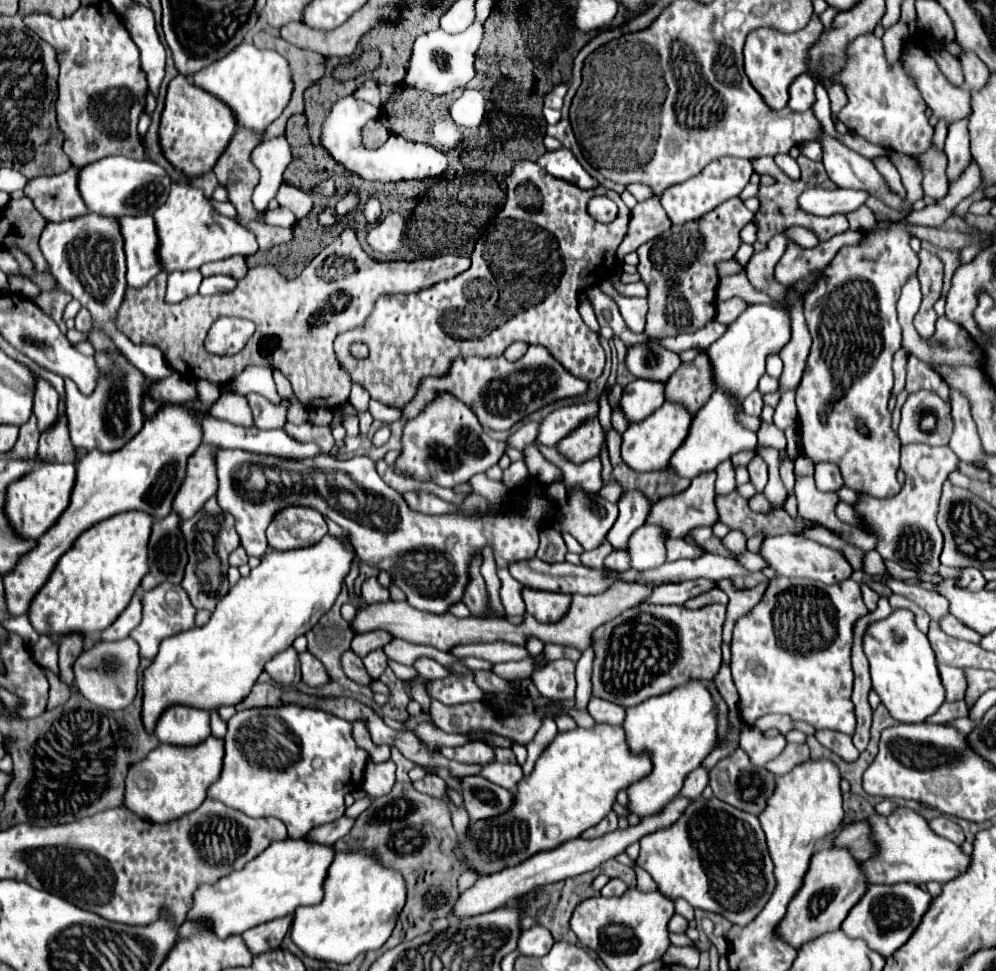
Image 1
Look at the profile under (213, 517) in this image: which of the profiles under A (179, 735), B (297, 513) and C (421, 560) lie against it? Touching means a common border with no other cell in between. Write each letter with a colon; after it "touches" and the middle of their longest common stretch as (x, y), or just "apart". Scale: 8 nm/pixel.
A: apart
B: apart
C: touches (233, 518)

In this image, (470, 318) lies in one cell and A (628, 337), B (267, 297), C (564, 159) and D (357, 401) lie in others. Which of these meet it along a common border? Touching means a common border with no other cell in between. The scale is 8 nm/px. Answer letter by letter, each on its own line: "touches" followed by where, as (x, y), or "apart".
A: touches (591, 284)
B: touches (373, 307)
C: touches (565, 180)
D: touches (363, 388)

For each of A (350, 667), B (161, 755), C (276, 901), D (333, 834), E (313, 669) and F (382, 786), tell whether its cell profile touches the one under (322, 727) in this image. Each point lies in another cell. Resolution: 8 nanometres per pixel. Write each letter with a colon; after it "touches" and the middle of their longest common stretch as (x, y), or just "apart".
A: apart
B: touches (221, 768)
C: touches (295, 837)
D: touches (322, 824)
E: apart
F: touches (363, 775)

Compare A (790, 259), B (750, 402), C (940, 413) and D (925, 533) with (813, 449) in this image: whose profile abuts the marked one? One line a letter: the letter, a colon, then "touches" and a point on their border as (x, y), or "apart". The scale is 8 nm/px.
A: touches (838, 250)
B: apart
C: touches (898, 437)
D: touches (879, 497)

